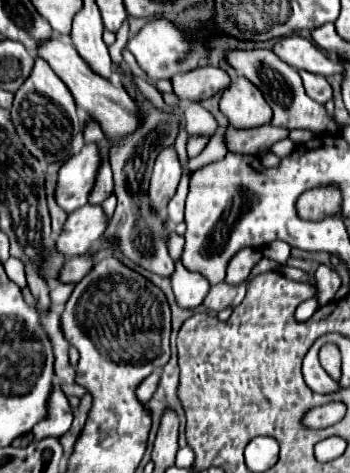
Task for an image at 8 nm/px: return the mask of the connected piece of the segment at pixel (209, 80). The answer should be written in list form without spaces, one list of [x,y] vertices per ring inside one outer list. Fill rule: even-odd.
[[[197,67],[171,79],[173,93],[181,101],[203,101],[229,85],[229,75],[217,67]]]

